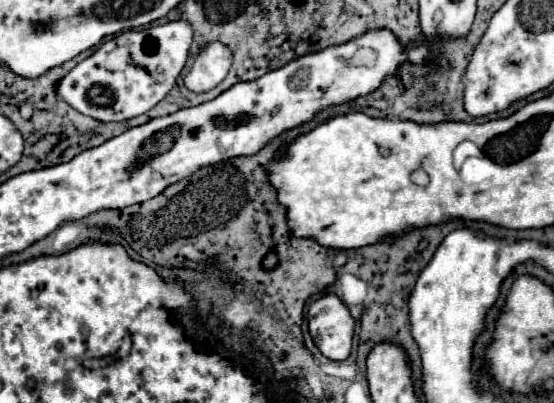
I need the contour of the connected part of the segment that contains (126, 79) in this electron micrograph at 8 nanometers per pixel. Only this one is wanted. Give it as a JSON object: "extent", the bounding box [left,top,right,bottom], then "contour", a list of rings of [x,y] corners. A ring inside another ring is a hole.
{"extent":[59,22,193,112],"contour":[[[167,22],[161,26],[151,26],[147,30],[139,30],[139,32],[125,32],[115,36],[113,40],[107,40],[105,44],[101,44],[89,58],[85,58],[83,62],[79,62],[61,82],[59,82],[59,96],[77,112],[79,110],[151,110],[157,102],[161,102],[167,92],[175,86],[177,76],[181,74],[185,60],[189,56],[189,48],[191,48],[191,40],[193,40],[193,30],[187,22]],[[121,44],[129,44],[129,58],[131,64],[125,70],[109,70],[105,66],[105,58],[107,54],[111,54],[117,46]]]}

